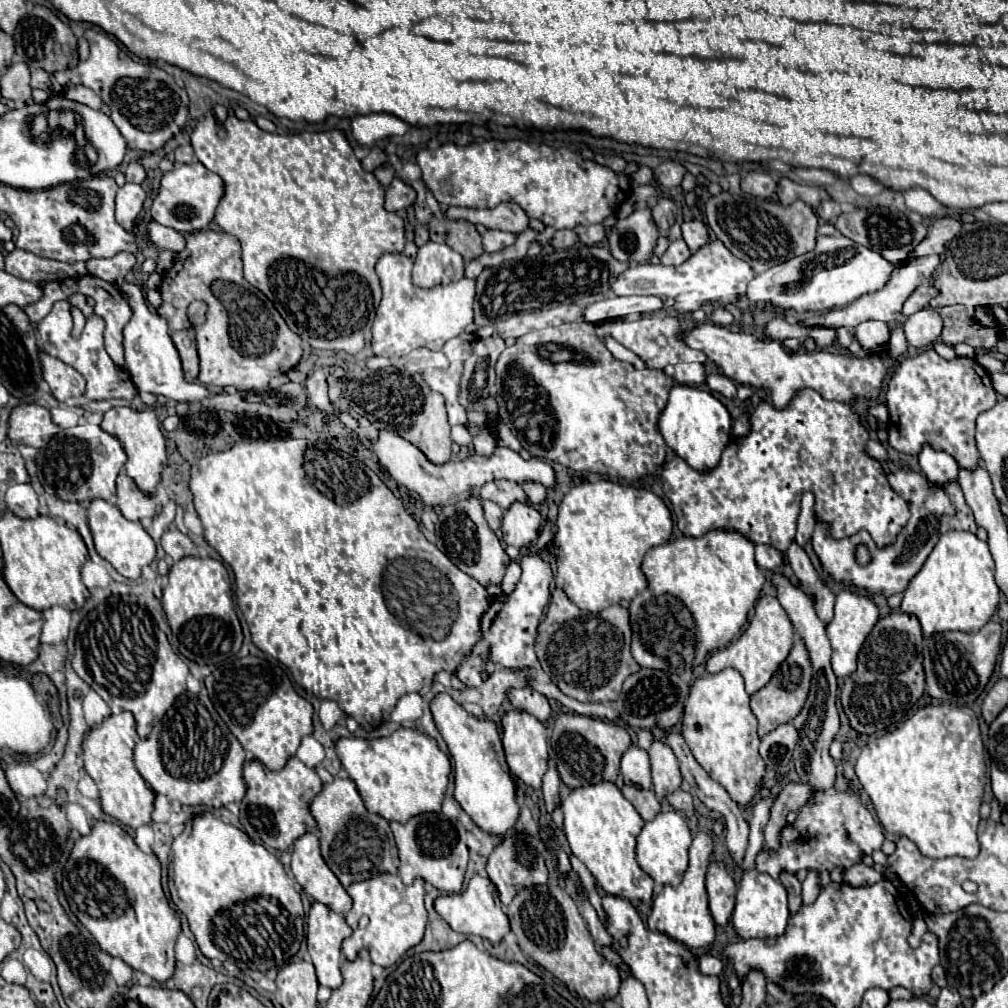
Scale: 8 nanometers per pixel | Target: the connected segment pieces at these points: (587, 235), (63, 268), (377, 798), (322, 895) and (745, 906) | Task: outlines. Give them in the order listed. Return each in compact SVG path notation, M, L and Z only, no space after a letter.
M592 224L592 226L576 226L574 232L580 236L580 240L588 246L600 244L604 240L604 226L602 224Z
M14 250L6 254L6 268L8 274L34 280L34 282L52 282L52 280L66 280L66 278L80 278L86 274L86 266L82 262L66 264L50 258L40 258L26 250Z
M398 728L384 738L340 738L336 742L336 754L370 812L398 822L408 822L408 818L424 812L440 812L452 768L448 756L428 734Z
M314 832L302 834L292 844L292 874L308 896L334 912L346 914L352 908L352 898L320 856L320 842Z
M742 870L738 892L736 892L736 908L732 914L732 926L742 940L750 938L778 938L784 934L788 924L788 898L782 882L774 880L770 874L756 870Z

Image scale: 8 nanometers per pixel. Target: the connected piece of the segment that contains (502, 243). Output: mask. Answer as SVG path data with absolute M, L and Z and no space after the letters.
M486 230L482 240L484 240L484 252L498 252L506 246L512 246L516 242L516 234L504 230Z

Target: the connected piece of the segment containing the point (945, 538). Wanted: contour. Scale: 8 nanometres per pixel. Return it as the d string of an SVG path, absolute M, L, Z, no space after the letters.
M950 530L940 536L938 546L910 580L900 610L918 616L924 636L932 636L946 630L978 632L992 618L998 602L1000 590L994 582L994 560L988 544L972 532Z

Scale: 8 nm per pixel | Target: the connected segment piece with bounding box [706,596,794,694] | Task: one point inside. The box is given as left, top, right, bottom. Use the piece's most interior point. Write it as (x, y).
(757, 654)

